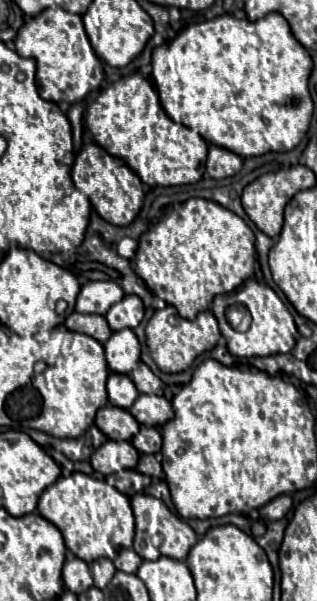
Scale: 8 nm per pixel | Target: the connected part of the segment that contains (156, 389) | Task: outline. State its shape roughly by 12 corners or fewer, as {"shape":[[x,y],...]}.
{"shape":[[143,361],[131,379],[141,393],[161,395],[163,381]]}

